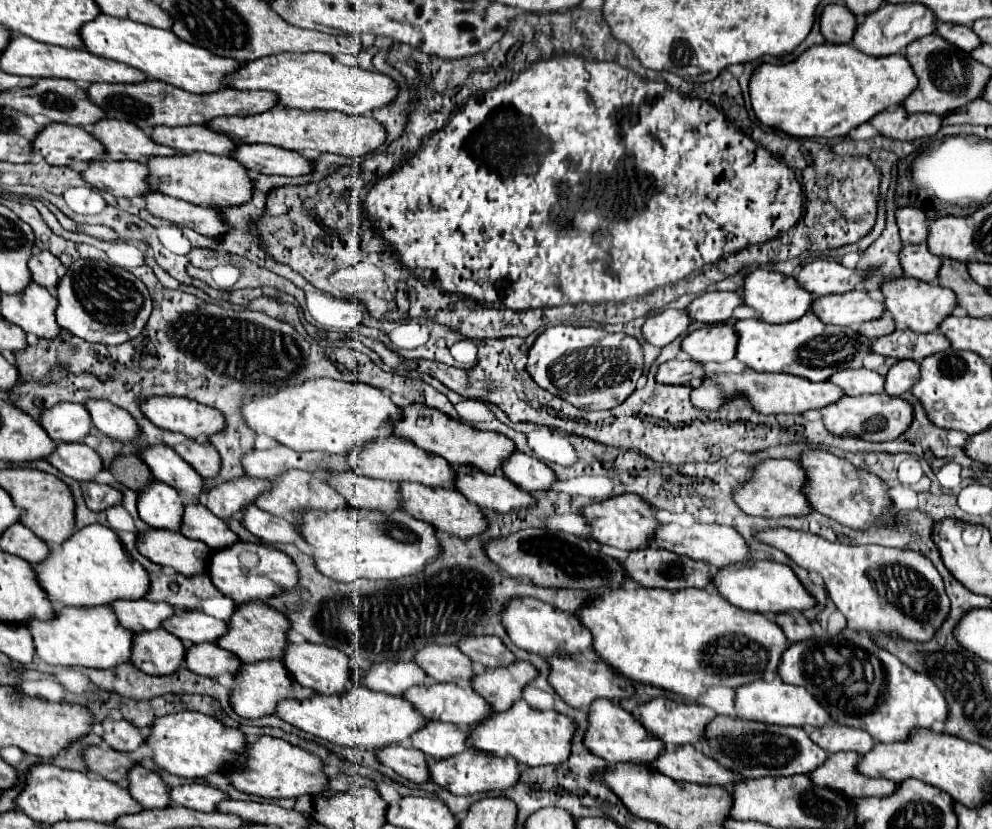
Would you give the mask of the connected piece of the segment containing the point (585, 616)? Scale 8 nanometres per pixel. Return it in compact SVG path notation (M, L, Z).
M608 590L580 610L580 620L592 630L594 650L622 676L650 684L696 702L710 686L740 688L754 680L772 680L778 672L788 640L774 618L744 612L716 590Z

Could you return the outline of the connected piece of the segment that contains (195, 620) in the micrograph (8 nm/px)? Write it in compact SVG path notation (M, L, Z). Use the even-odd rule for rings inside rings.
M192 610L184 616L174 616L168 622L164 622L164 630L178 636L186 644L214 644L228 632L228 624L200 610Z

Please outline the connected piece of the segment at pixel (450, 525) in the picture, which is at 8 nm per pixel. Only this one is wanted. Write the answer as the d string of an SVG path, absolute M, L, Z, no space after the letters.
M400 482L400 494L404 498L404 510L410 512L414 518L432 524L436 530L446 532L448 536L456 536L468 540L472 536L482 536L490 524L488 518L482 514L480 506L466 500L464 494L458 490L448 490L448 486L424 486L418 482Z

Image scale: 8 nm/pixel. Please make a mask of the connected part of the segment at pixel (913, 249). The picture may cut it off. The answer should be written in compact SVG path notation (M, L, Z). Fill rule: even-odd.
M926 242L904 246L900 250L900 266L904 270L904 276L922 282L932 282L936 278L936 270L940 268L940 262L942 258L930 254Z

